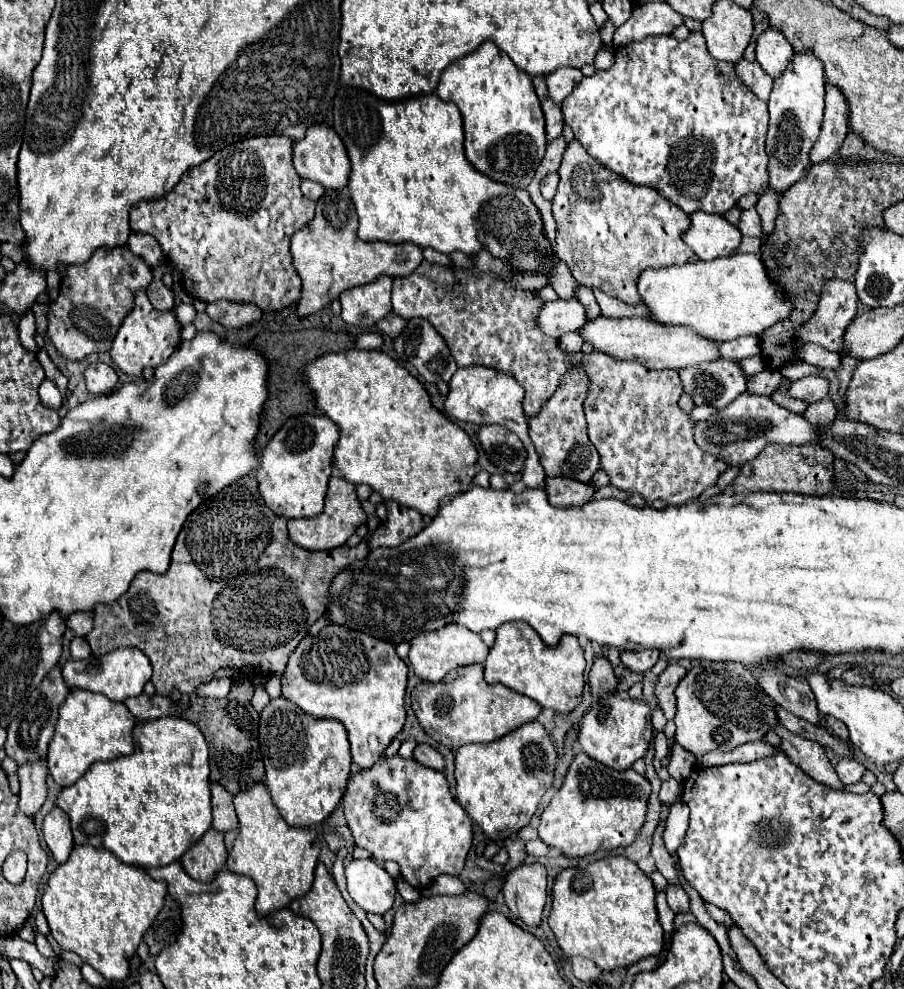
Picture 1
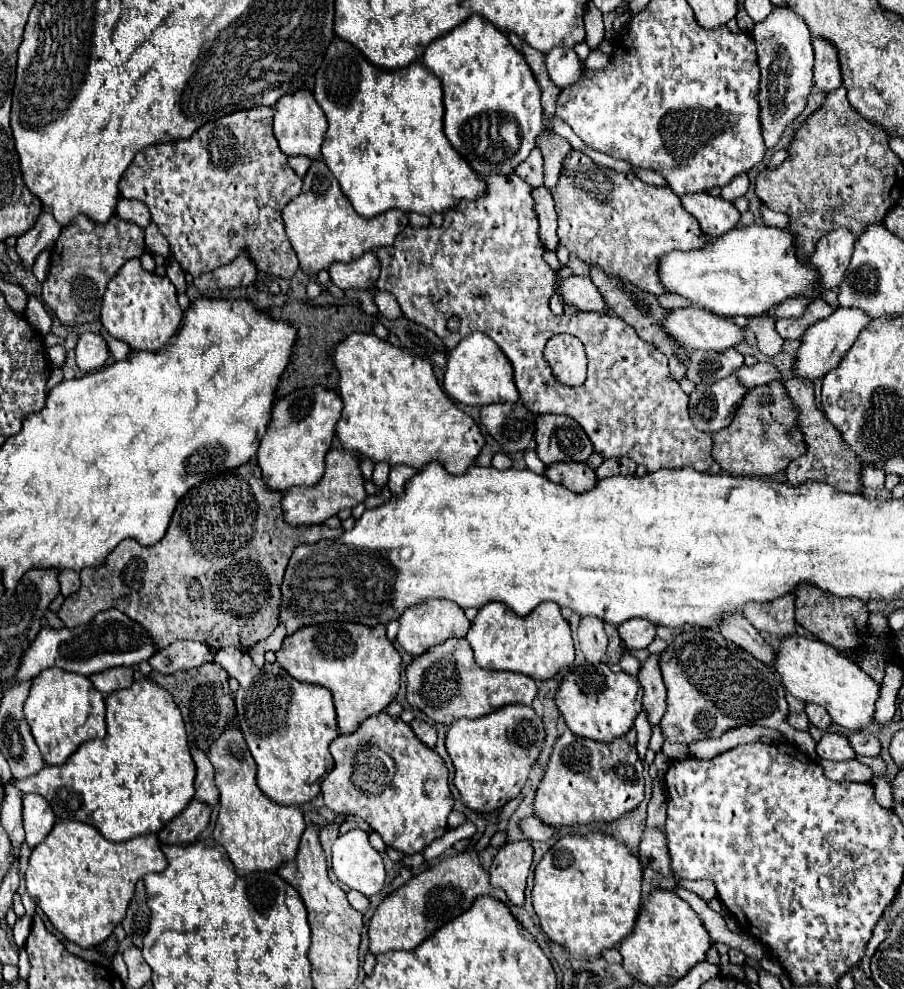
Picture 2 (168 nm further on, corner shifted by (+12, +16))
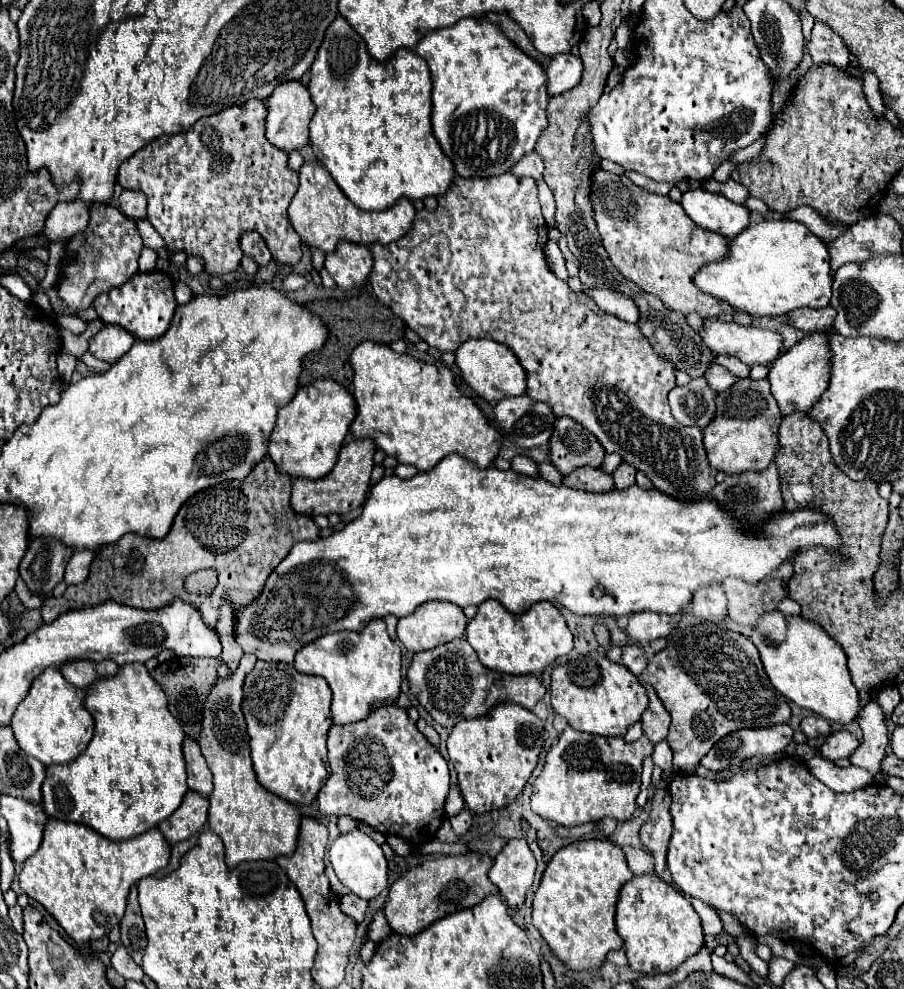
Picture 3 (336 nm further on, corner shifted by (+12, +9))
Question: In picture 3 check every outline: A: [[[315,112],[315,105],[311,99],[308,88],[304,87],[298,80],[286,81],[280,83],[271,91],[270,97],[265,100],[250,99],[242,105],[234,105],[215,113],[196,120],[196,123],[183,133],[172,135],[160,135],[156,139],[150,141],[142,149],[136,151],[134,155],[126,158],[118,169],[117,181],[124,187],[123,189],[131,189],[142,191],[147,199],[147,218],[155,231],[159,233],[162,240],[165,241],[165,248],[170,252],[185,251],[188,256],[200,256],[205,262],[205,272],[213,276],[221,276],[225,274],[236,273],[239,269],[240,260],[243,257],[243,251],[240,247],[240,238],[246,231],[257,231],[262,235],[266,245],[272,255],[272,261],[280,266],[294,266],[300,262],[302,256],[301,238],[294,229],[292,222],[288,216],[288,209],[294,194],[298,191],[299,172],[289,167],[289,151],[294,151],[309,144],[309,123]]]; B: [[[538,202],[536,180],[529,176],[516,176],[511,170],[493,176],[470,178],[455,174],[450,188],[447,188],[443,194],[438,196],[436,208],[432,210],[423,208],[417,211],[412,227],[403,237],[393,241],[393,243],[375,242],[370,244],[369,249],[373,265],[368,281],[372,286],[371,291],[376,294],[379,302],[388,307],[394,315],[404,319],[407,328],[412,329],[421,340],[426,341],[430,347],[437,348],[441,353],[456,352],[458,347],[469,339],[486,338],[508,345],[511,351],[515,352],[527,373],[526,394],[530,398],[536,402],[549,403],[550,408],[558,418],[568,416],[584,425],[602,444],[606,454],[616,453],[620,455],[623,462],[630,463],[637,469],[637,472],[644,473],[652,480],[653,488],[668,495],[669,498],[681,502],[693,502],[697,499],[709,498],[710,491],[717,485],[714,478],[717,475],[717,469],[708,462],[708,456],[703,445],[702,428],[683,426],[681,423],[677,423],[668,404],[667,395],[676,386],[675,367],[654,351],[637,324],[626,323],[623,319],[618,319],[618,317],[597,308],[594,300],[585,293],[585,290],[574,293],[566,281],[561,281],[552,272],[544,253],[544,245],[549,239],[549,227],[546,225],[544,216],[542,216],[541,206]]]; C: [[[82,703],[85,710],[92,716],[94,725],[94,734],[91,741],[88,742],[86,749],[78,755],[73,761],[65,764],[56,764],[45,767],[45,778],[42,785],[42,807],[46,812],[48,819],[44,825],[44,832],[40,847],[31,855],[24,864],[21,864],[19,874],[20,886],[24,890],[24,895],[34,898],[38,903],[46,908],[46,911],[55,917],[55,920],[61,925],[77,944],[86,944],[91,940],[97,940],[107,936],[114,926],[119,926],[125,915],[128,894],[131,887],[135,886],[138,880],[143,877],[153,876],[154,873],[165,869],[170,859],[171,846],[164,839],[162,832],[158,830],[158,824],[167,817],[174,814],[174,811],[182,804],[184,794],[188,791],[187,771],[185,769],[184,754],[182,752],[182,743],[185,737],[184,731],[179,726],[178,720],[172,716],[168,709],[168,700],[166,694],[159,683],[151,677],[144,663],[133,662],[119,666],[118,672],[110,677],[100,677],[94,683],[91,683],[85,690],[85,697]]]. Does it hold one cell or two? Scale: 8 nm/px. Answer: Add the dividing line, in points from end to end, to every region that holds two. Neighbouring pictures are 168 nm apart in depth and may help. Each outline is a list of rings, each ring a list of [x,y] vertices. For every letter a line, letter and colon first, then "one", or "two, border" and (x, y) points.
A: two, border (265, 100), (265, 136), (274, 145), (288, 152)
B: one
C: two, border (48, 818), (55, 817), (87, 824), (112, 840), (130, 838), (151, 826), (156, 826)

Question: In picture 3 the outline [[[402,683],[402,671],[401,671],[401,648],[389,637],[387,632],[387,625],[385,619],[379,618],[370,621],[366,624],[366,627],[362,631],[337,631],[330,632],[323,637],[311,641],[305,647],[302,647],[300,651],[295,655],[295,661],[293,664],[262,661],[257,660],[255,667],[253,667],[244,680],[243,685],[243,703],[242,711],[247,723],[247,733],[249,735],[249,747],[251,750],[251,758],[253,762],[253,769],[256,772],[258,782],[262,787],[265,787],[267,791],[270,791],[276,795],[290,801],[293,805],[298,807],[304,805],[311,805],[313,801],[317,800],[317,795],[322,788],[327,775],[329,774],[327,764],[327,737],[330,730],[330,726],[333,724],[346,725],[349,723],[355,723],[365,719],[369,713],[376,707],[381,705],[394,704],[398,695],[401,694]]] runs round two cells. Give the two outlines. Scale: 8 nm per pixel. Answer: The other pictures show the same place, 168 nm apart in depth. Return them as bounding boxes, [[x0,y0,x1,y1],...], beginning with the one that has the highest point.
[[293,618,401,725],[242,660,332,807]]

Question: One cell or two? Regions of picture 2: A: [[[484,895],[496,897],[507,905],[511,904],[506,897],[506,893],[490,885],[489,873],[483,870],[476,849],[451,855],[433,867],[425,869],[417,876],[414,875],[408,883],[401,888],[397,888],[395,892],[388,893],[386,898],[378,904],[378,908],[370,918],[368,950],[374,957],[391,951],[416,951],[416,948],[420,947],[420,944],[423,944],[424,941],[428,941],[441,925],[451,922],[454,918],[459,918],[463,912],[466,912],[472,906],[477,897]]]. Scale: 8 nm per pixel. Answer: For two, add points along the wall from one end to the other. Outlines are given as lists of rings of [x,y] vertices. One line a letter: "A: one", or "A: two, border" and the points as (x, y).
A: one

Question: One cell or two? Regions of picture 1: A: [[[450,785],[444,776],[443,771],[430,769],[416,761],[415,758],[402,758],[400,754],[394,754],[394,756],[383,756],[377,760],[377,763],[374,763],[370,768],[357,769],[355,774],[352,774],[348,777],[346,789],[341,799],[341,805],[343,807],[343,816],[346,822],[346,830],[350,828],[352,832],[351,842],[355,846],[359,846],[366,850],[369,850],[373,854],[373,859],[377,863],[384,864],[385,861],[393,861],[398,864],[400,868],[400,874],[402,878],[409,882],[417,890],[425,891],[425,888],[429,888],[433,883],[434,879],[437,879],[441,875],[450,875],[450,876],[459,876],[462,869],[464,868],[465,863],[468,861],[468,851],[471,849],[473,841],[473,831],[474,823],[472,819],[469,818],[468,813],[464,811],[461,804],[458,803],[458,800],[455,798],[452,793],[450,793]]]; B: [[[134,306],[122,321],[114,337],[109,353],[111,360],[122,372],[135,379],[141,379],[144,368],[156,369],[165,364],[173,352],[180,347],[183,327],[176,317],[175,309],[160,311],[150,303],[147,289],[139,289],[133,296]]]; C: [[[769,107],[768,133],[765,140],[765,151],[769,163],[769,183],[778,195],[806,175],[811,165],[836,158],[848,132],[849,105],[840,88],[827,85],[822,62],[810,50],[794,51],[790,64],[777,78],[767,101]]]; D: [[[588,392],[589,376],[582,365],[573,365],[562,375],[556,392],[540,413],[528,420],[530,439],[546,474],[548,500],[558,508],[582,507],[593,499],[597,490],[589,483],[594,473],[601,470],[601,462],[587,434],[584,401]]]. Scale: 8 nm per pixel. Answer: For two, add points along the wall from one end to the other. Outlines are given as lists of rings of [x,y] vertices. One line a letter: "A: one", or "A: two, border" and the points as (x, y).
A: one
B: one
C: two, border (827, 85), (824, 89), (822, 121), (815, 142), (808, 152), (808, 163), (810, 165)
D: two, border (546, 477), (565, 475), (588, 483)

